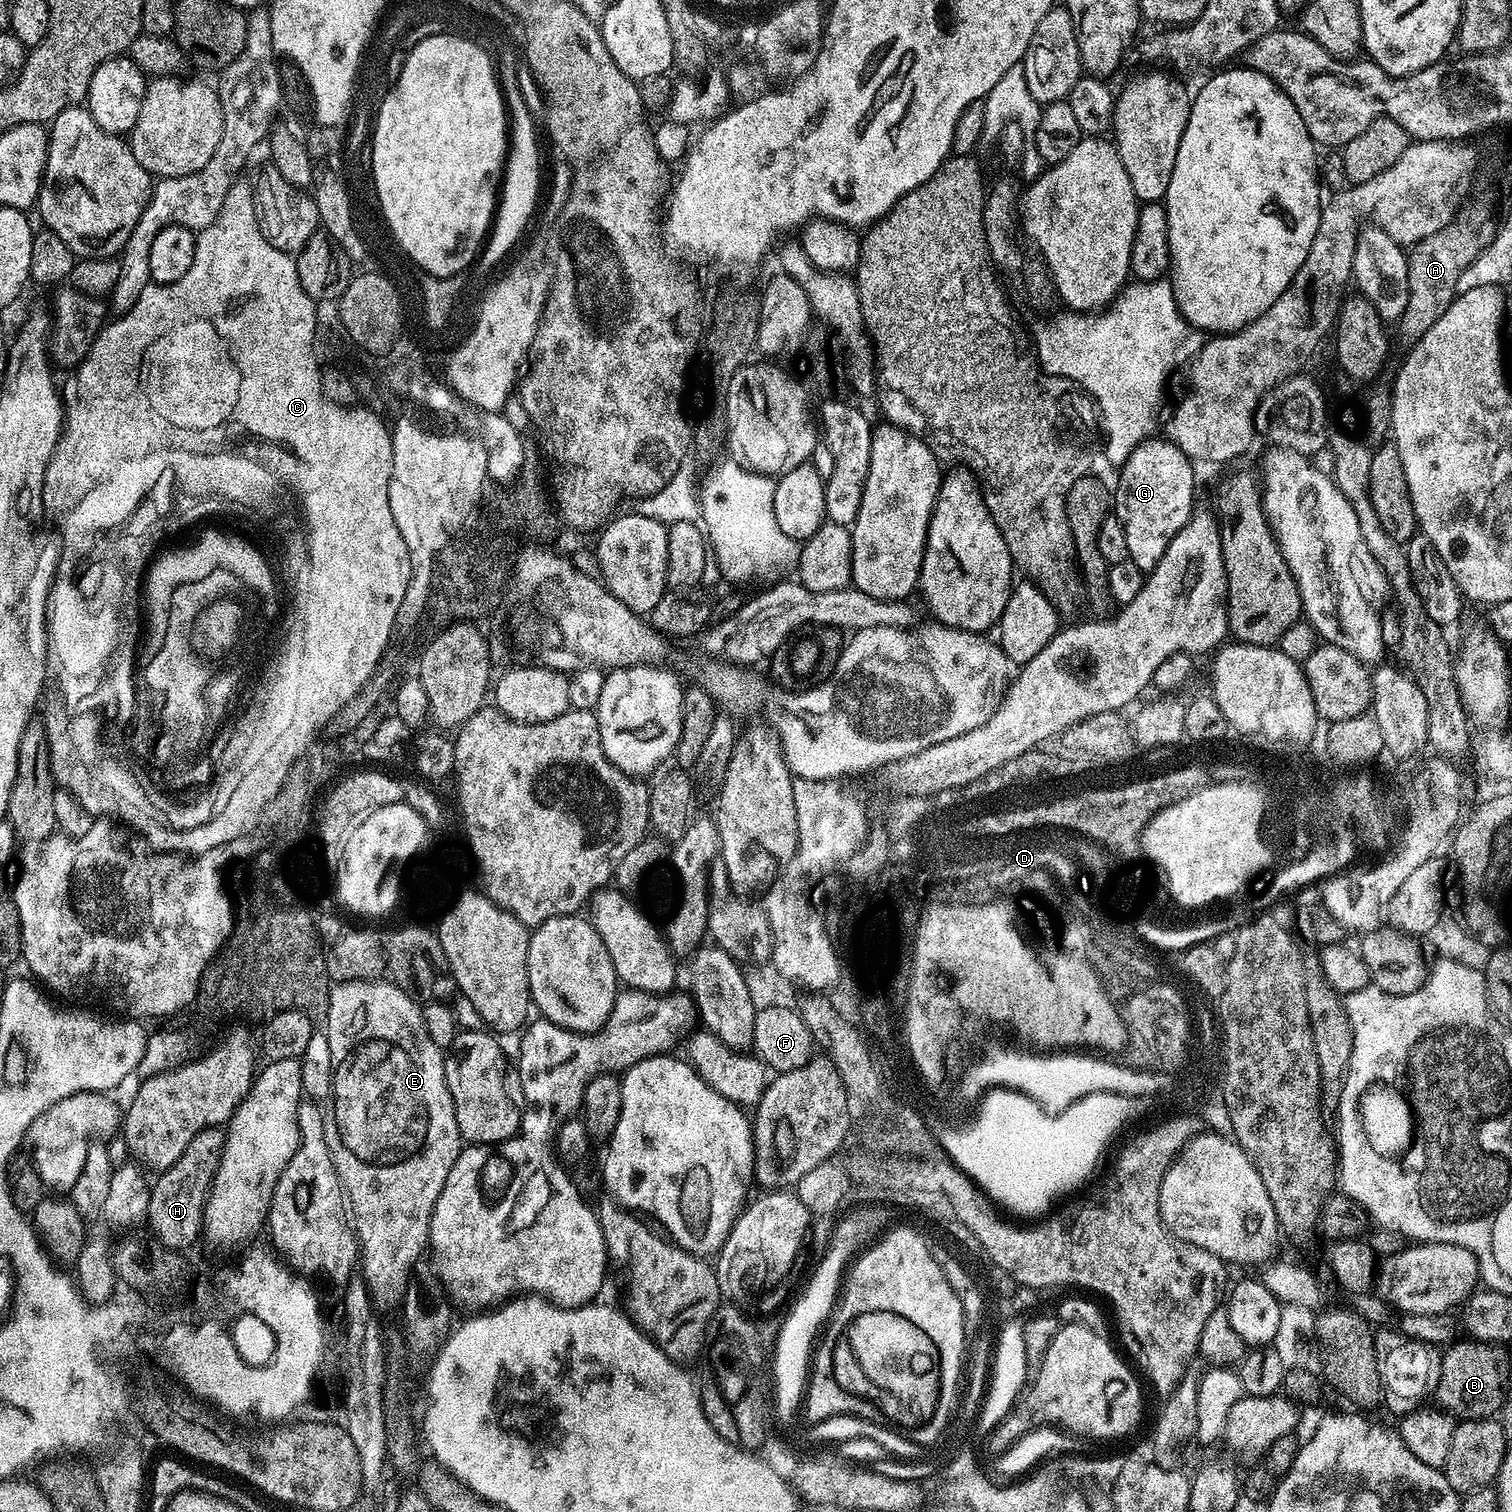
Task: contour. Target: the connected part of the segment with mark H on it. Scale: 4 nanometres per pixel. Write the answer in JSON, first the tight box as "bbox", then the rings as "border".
{"bbox":[146,1126,226,1250],"border":[[[217,1126],[215,1128],[204,1128],[199,1134],[193,1138],[190,1142],[190,1146],[186,1146],[186,1150],[182,1150],[182,1158],[178,1158],[178,1162],[174,1162],[174,1166],[170,1166],[167,1172],[161,1172],[155,1177],[154,1183],[152,1184],[152,1197],[150,1198],[150,1210],[148,1211],[148,1219],[146,1221],[147,1227],[152,1227],[152,1232],[156,1235],[155,1243],[163,1249],[177,1249],[177,1250],[188,1250],[196,1239],[199,1238],[200,1232],[202,1236],[202,1229],[204,1228],[204,1207],[208,1201],[208,1195],[212,1189],[212,1183],[216,1178],[216,1171],[220,1166],[220,1159],[224,1154],[224,1142],[226,1139],[226,1132],[223,1127]]]}

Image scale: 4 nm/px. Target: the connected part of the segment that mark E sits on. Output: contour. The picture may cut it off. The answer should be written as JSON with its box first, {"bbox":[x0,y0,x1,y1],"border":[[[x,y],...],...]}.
{"bbox":[324,978,462,1309],"border":[[[388,978],[374,980],[346,980],[336,982],[332,992],[327,993],[328,998],[328,1060],[332,1063],[332,1105],[326,1108],[324,1118],[324,1133],[326,1146],[330,1146],[330,1158],[334,1162],[334,1170],[338,1174],[341,1186],[344,1187],[346,1207],[350,1213],[350,1223],[356,1234],[358,1245],[358,1264],[362,1269],[364,1280],[368,1285],[371,1301],[377,1309],[387,1304],[399,1305],[410,1285],[408,1275],[413,1275],[419,1257],[424,1248],[429,1247],[428,1227],[434,1206],[438,1202],[438,1194],[442,1194],[442,1186],[446,1186],[446,1178],[454,1166],[462,1147],[458,1118],[454,1114],[454,1102],[450,1098],[450,1090],[444,1073],[445,1053],[426,1034],[426,1022],[421,1005],[405,989],[402,989]]]}

